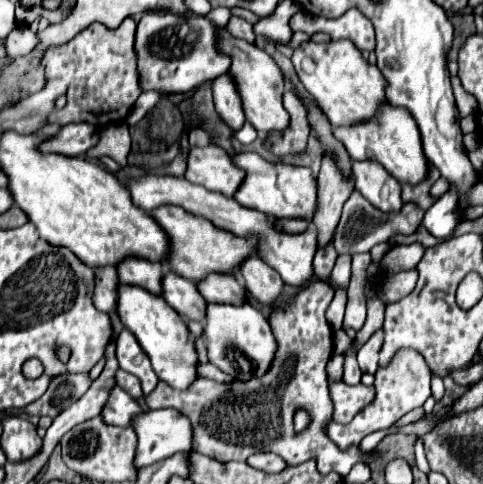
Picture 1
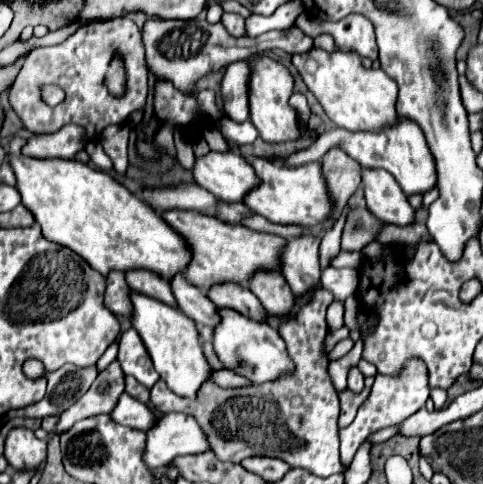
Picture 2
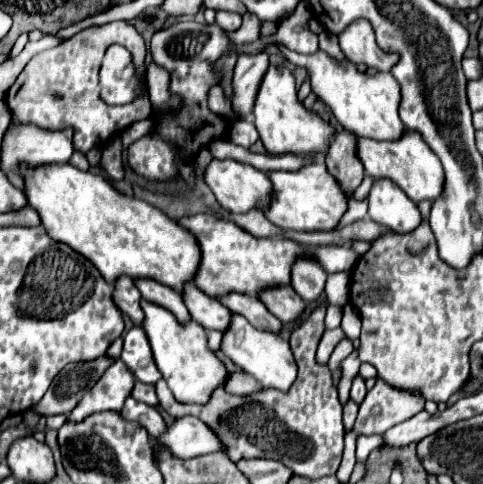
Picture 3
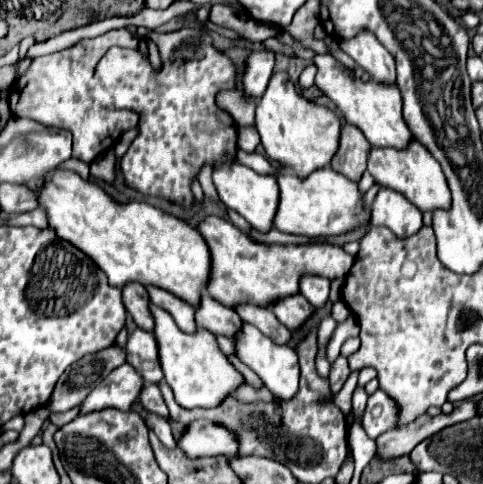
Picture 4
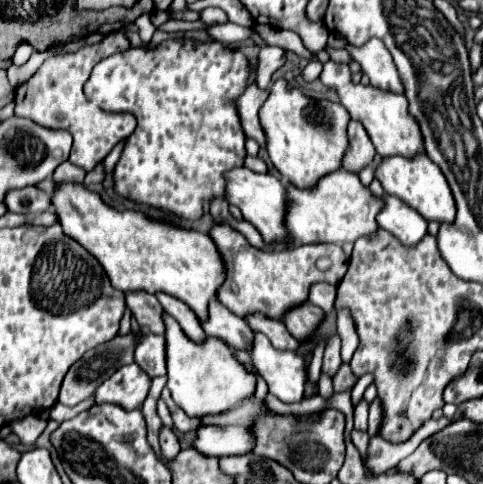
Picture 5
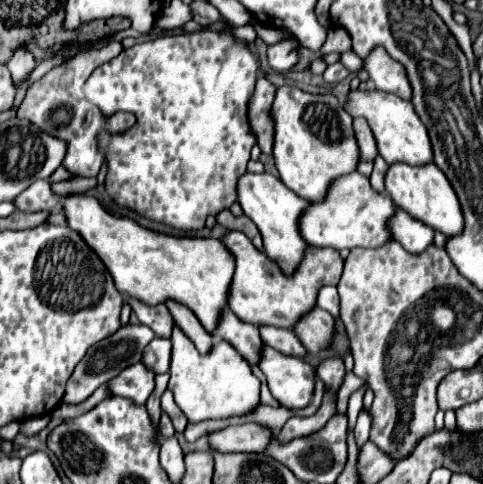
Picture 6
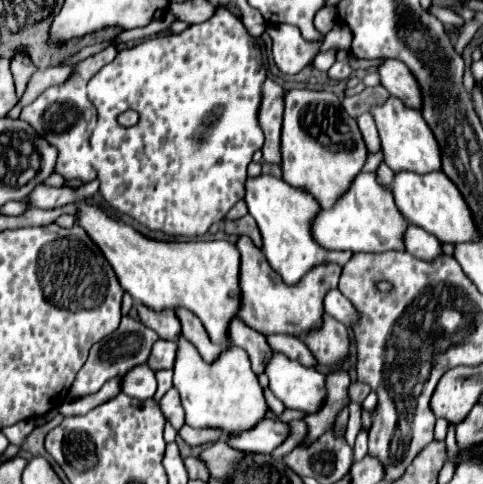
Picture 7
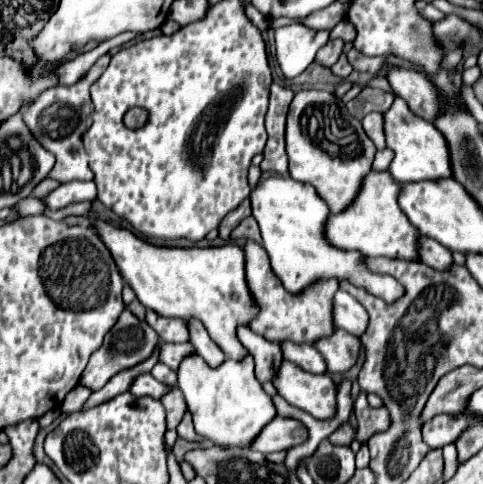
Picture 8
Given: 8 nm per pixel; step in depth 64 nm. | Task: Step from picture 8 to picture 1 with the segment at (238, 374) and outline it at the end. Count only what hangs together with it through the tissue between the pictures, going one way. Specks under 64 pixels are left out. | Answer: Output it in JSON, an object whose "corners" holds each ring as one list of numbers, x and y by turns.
{"corners":[[120,286,120,300,118,300,118,314,122,324,136,336,142,350,148,354,154,372,174,390,188,390,194,380,198,378,198,354,194,346,194,338,188,330,188,324,182,320,172,306,164,304,162,298,152,296,144,288,136,286]]}

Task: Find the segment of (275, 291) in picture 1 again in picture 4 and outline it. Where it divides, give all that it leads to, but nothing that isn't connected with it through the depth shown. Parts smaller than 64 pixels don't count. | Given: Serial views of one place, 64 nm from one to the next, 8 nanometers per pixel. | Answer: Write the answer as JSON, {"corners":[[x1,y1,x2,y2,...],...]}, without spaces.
{"corners":[[302,294,290,296,288,300,282,300,282,304,274,304,272,312,276,314,276,318,290,330,296,332,300,326,304,326,306,318,310,318,314,314,314,306,308,304,308,300,304,300]]}

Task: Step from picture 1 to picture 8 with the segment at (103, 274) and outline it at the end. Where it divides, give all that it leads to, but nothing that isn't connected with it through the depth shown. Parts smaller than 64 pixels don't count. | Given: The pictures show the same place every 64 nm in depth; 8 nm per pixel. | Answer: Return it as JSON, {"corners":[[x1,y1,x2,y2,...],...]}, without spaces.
{"corners":[[152,310,146,312,146,320,148,320,148,324,152,324,152,328,156,330,156,334,160,336,162,342,178,344,178,342,190,340,188,328,184,324,180,324,180,320,168,320,168,318,152,312]]}

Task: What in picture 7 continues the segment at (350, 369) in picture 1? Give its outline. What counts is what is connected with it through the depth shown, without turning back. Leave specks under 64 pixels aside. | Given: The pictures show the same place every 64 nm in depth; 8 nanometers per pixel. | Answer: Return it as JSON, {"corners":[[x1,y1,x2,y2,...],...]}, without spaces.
{"corners":[[360,430,358,438,356,438,356,446,354,446,354,460,356,460,356,462,360,462,360,460,368,454,368,444,366,444,366,440,368,440,368,434,366,434,364,430]]}

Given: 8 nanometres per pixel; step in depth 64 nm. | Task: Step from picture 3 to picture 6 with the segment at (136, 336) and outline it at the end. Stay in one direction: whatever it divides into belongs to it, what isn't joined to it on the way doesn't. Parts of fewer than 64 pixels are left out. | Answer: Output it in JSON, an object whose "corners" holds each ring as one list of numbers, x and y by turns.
{"corners":[[154,338,148,344,148,348,144,348,142,364,154,374,164,374,170,370,170,356,172,356,172,342,166,338]]}

